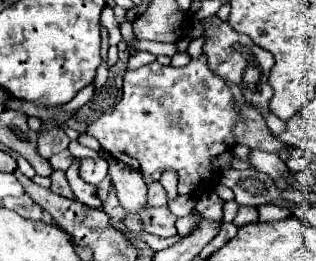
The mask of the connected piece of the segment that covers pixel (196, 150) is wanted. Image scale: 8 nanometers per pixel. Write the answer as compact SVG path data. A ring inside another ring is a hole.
M204 57L192 59L180 69L174 69L172 65L164 67L154 61L124 75L124 93L120 103L112 109L112 113L92 121L86 129L86 135L98 139L106 153L114 155L114 159L126 163L128 167L138 169L144 177L152 177L156 171L174 171L178 175L178 195L194 195L196 189L210 189L218 183L218 171L212 159L236 145L232 127L242 119L244 115L236 107L230 87L220 77L210 73Z

